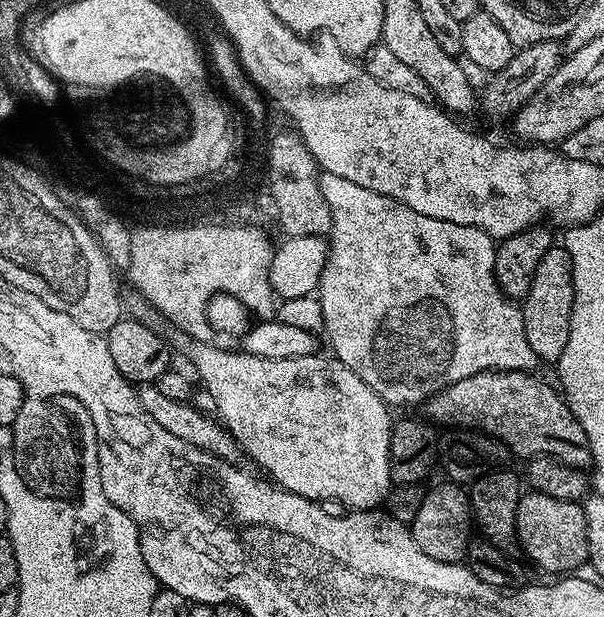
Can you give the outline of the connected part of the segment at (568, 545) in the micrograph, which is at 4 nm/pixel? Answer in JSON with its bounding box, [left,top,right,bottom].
[514,492,588,575]

